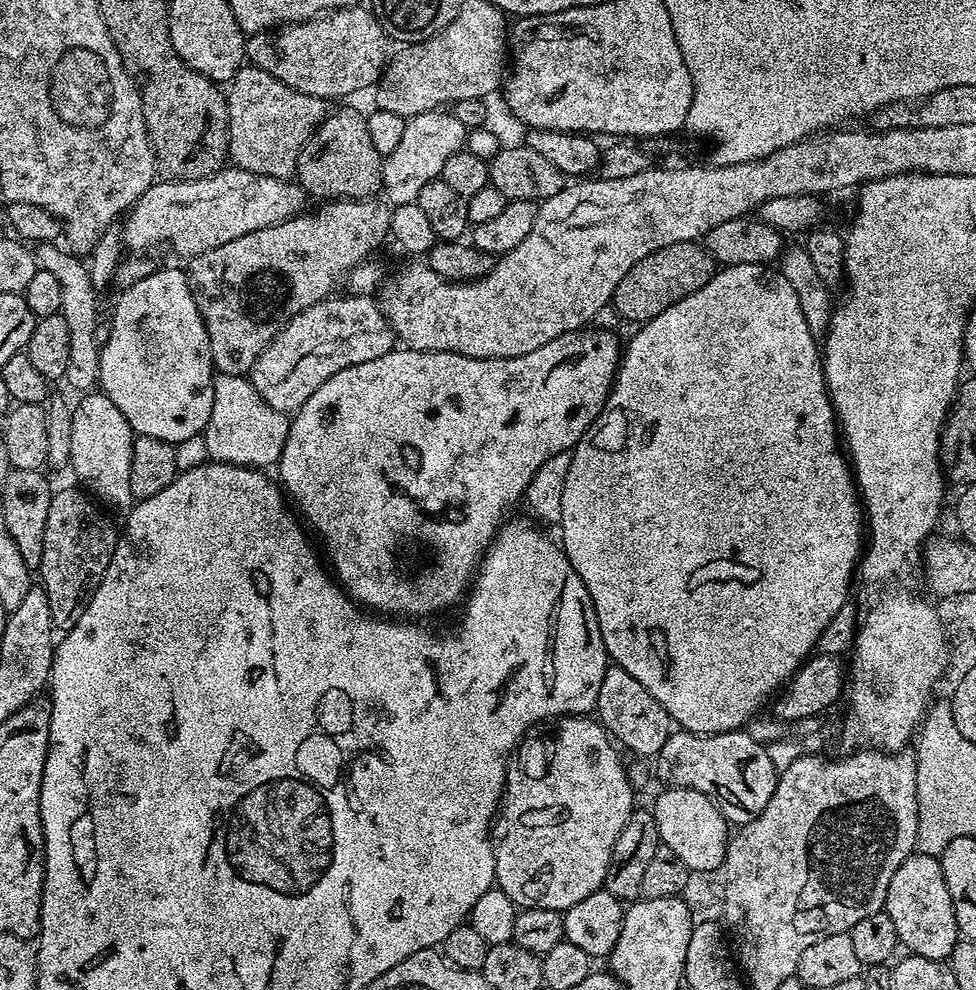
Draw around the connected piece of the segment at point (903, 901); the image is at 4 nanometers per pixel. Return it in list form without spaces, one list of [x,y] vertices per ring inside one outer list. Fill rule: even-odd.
[[[913,854],[905,858],[902,866],[894,870],[894,878],[890,878],[890,890],[886,890],[882,910],[890,922],[894,922],[897,941],[903,947],[905,944],[911,955],[941,962],[951,957],[958,939],[958,929],[944,866],[937,857]]]

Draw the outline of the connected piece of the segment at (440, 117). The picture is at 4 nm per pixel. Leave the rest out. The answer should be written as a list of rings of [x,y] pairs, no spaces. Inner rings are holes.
[[[448,110],[423,112],[407,117],[398,147],[390,150],[390,154],[384,157],[382,192],[387,203],[392,206],[414,204],[418,194],[422,194],[422,186],[426,186],[426,182],[440,179],[442,166],[446,166],[450,154],[465,147],[468,133],[469,129],[464,128],[462,122],[458,122],[458,118],[454,118]]]

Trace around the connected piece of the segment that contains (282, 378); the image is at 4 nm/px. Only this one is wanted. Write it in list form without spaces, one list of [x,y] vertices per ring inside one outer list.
[[[340,295],[319,300],[314,306],[299,312],[268,343],[268,348],[262,350],[258,362],[254,362],[250,373],[251,384],[274,410],[294,414],[304,405],[306,398],[310,398],[310,394],[314,394],[314,390],[318,390],[318,386],[322,386],[326,378],[334,378],[338,370],[346,370],[355,364],[370,362],[370,358],[382,358],[382,354],[393,351],[394,333],[388,324],[388,317],[384,315],[383,307],[377,301],[375,304],[372,296]]]

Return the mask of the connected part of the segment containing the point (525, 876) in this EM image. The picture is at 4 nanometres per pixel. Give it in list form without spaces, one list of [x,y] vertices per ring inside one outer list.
[[[591,715],[562,716],[537,726],[524,737],[516,746],[514,755],[508,762],[508,773],[504,783],[504,795],[502,797],[502,816],[504,812],[504,829],[500,832],[500,840],[495,841],[496,849],[496,884],[509,896],[520,908],[549,908],[558,913],[563,913],[570,906],[582,902],[582,898],[590,898],[590,894],[601,891],[606,878],[606,866],[610,866],[610,854],[614,850],[614,842],[618,842],[618,834],[622,834],[622,826],[630,818],[634,810],[632,804],[632,784],[628,781],[628,772],[620,761],[621,753],[608,729],[600,723],[599,719]]]

